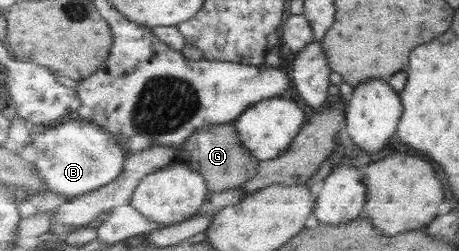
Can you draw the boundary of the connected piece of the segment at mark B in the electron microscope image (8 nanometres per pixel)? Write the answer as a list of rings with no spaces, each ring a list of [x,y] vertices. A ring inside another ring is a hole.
[[[78,116],[73,119],[75,121],[58,124],[45,133],[33,135],[32,143],[36,153],[33,162],[41,177],[44,177],[48,191],[64,195],[65,201],[114,182],[123,173],[130,153],[111,132],[101,128],[99,123]]]

